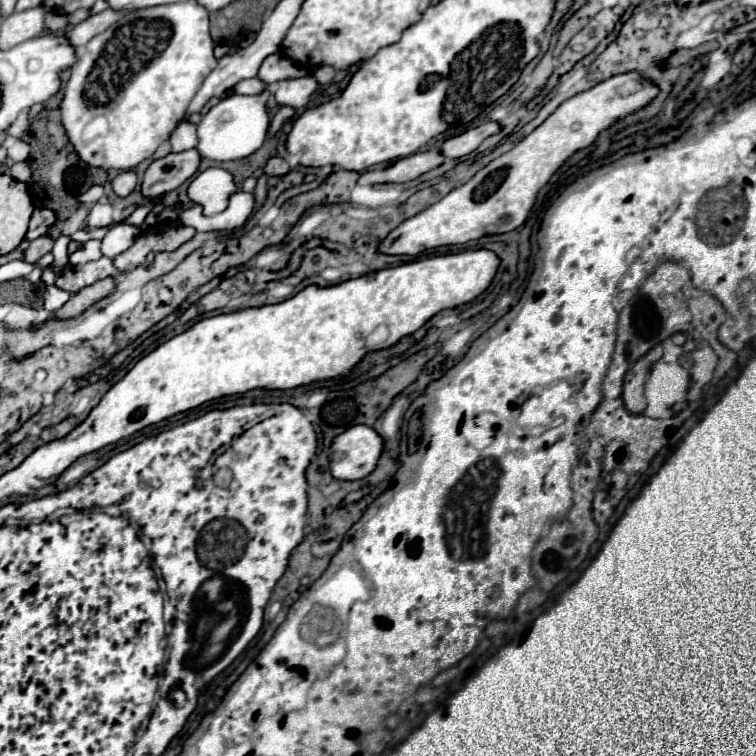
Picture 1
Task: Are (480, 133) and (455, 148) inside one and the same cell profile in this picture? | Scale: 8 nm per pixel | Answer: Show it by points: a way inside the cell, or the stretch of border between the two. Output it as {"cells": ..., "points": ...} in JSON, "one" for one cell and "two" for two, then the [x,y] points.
{"cells":"one","points":[[467,146]]}

